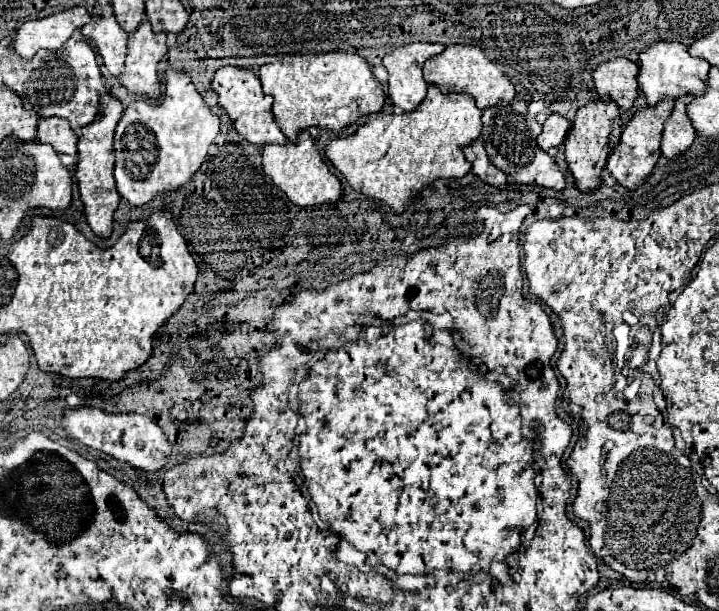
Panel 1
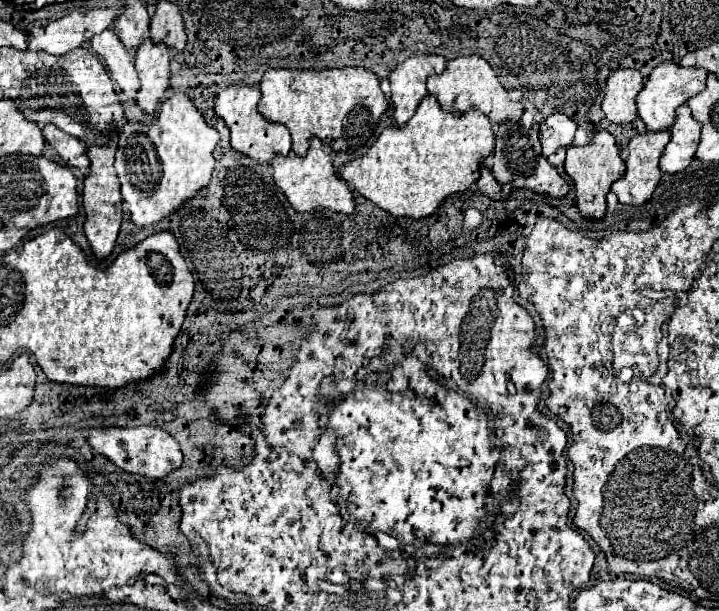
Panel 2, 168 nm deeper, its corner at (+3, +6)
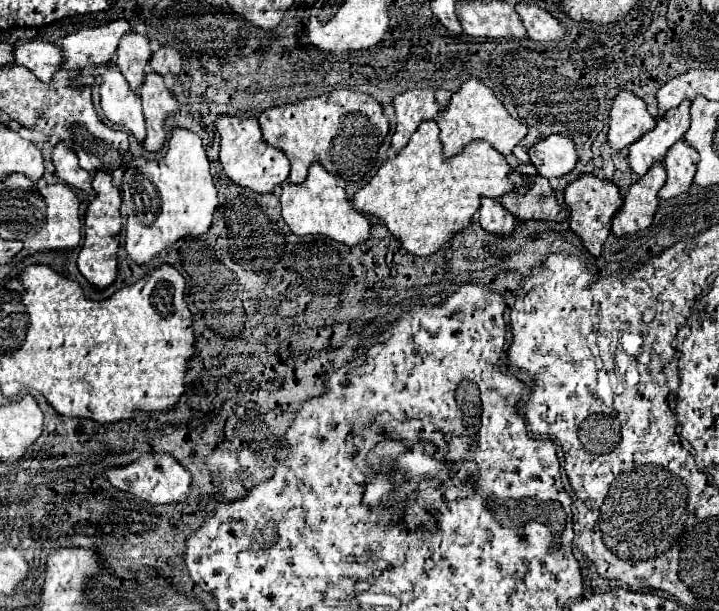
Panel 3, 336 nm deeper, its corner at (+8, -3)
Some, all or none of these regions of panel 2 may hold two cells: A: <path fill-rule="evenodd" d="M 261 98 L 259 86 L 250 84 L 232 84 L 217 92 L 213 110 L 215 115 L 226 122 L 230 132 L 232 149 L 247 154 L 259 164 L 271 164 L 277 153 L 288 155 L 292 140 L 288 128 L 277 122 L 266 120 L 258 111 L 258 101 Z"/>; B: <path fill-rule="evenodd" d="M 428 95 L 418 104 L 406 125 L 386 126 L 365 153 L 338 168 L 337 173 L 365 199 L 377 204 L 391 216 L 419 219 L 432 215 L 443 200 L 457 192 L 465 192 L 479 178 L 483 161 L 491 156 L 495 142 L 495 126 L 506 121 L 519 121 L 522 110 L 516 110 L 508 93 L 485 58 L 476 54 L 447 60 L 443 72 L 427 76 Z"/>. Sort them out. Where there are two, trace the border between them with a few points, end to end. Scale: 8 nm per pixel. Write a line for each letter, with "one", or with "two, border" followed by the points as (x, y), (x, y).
A: one
B: two, border (429, 94), (431, 93), (443, 108), (451, 111), (464, 111), (474, 106), (494, 126)

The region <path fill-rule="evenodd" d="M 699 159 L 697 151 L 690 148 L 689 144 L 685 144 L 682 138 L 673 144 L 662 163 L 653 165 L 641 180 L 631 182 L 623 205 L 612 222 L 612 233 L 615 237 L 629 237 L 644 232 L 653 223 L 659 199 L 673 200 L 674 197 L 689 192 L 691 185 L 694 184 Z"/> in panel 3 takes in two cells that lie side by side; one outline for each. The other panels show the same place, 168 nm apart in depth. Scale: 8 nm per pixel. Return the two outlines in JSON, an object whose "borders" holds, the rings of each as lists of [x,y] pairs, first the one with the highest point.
{"borders":[[[[684,138],[673,144],[662,162],[667,173],[667,182],[658,193],[658,198],[673,200],[674,197],[689,192],[694,184],[699,159],[697,151],[685,144]]],[[[655,164],[641,180],[631,182],[623,205],[612,222],[615,237],[629,237],[651,227],[658,211],[658,193],[667,182],[663,164]]]]}

